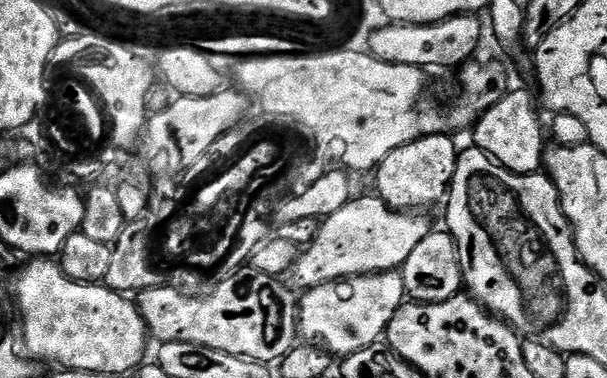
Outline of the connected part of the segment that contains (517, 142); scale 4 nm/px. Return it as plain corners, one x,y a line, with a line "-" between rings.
513,91
503,95
500,102
489,107
478,118
472,128
473,146
512,173
536,175
543,170
544,156
548,150
548,139
544,134
544,119
542,123
541,117
534,112
534,99
528,92

